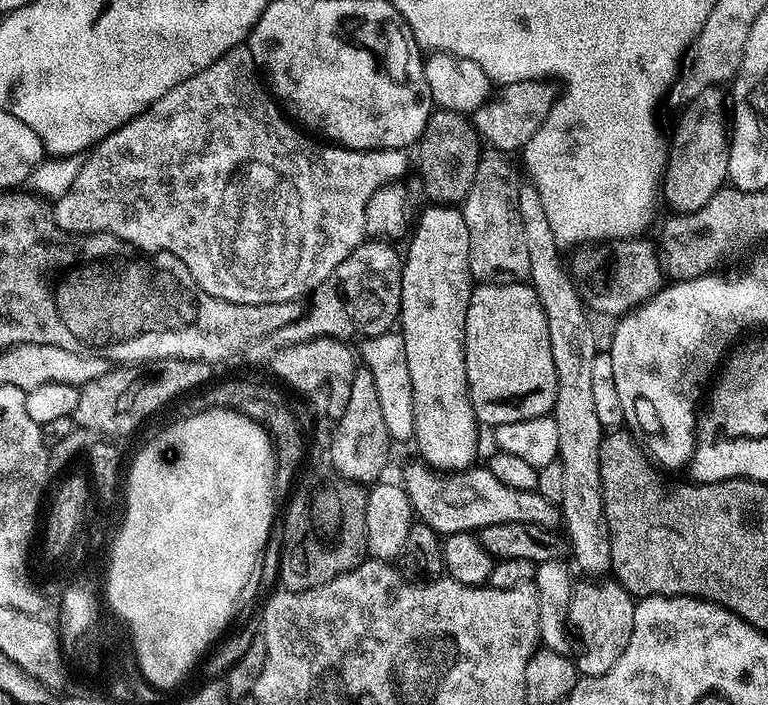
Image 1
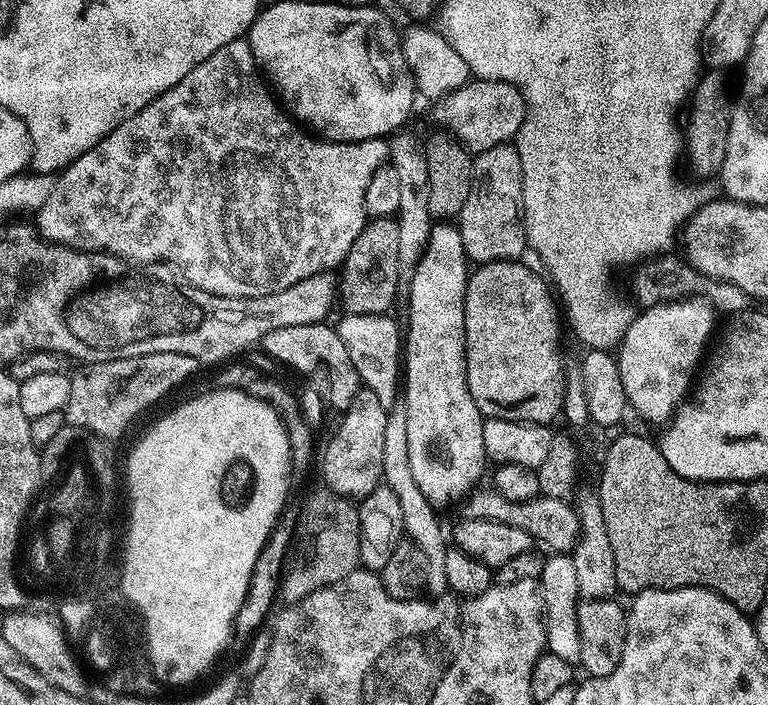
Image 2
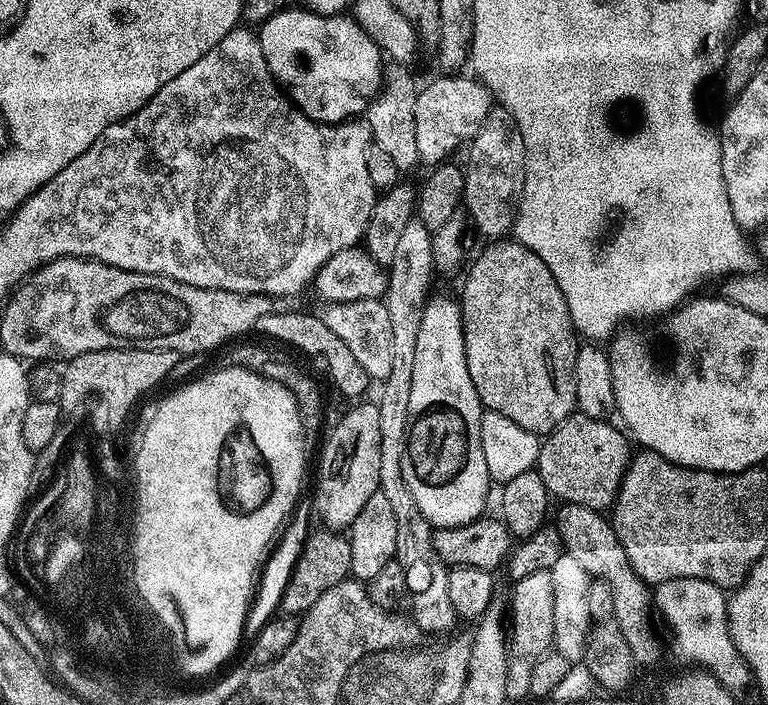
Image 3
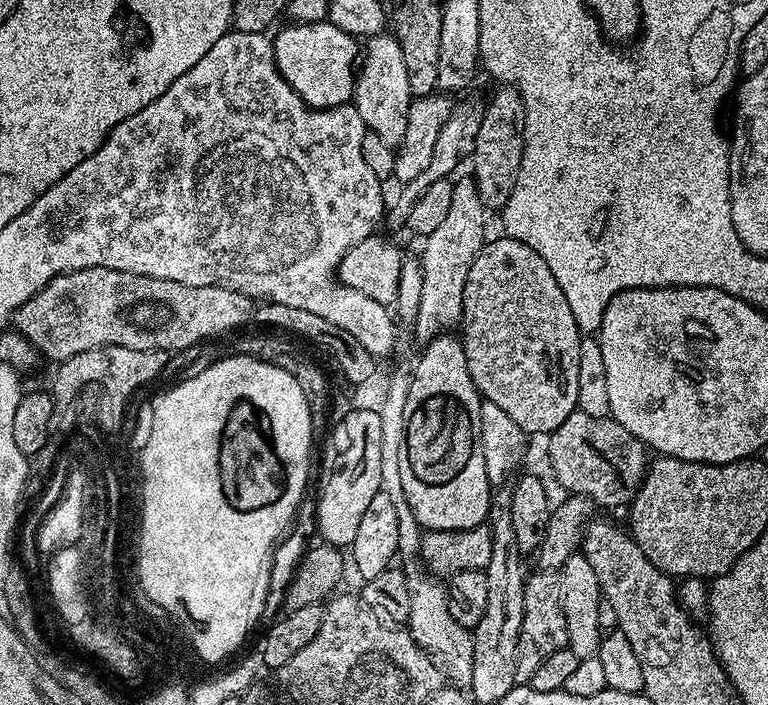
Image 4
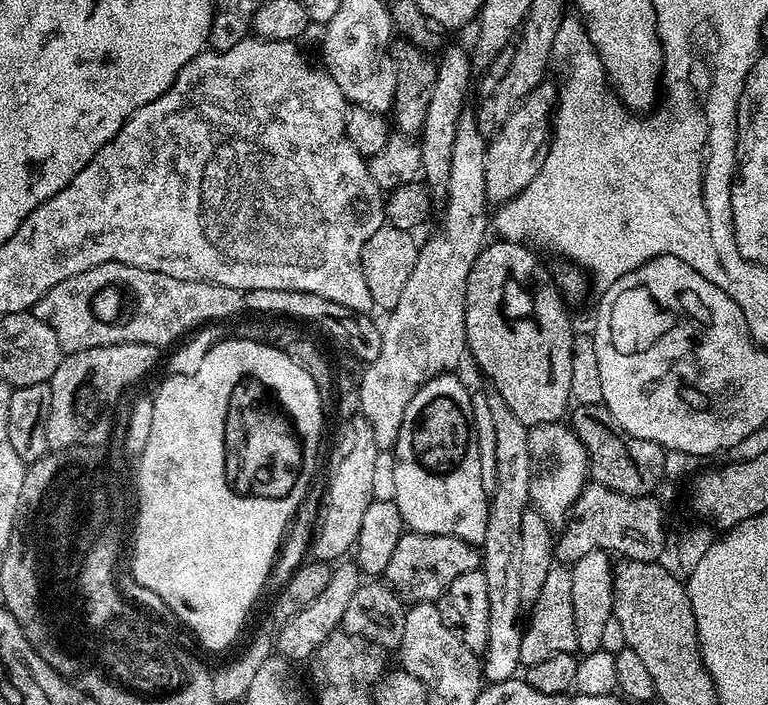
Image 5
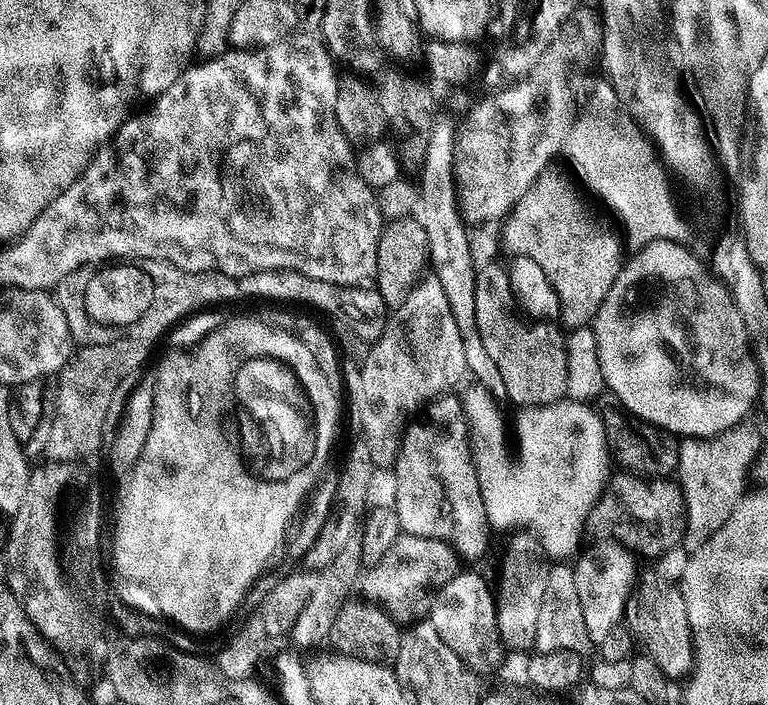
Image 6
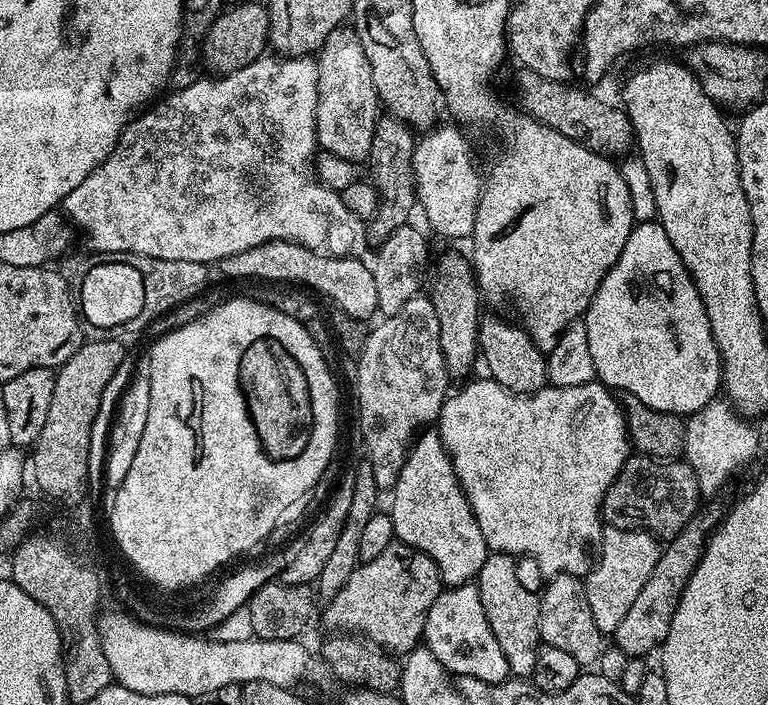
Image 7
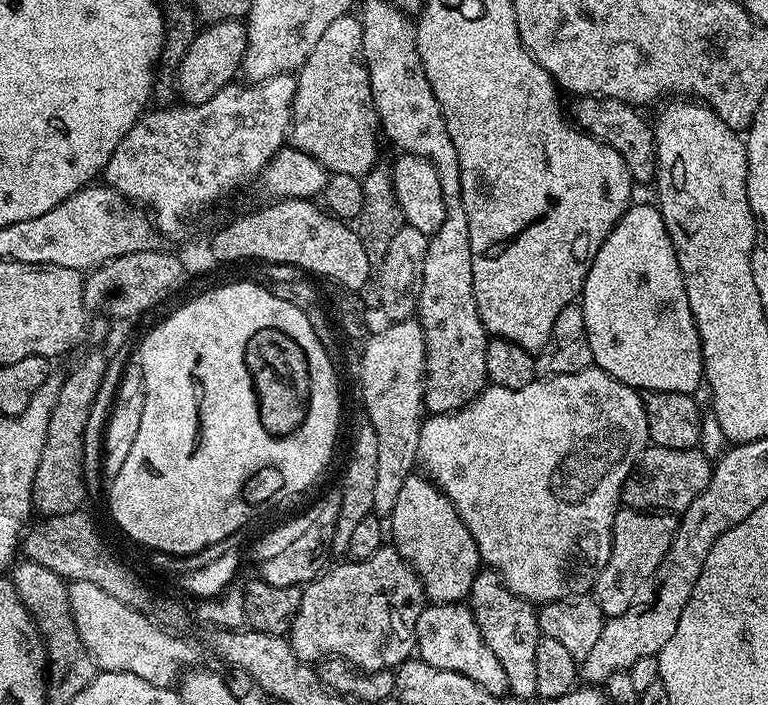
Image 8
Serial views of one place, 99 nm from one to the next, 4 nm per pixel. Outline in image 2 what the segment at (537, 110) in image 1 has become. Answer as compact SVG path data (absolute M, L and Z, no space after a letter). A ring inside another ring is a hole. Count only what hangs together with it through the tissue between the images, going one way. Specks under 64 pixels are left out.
M469 79L458 90L435 101L432 116L445 133L451 134L469 153L485 152L495 144L507 144L524 121L524 99L512 84L501 80Z

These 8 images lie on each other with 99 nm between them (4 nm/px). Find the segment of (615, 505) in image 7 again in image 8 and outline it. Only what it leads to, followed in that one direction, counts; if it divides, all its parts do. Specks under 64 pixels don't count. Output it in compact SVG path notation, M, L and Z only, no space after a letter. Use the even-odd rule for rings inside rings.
M649 446L624 483L623 507L636 508L640 512L679 514L706 490L712 477L713 461L699 447L658 448Z

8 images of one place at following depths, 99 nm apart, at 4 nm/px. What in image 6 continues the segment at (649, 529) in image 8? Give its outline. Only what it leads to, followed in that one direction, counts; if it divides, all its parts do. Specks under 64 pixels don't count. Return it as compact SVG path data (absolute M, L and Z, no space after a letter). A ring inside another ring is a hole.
M600 538L597 541L597 544L592 544L589 548L587 545L581 551L574 564L574 583L586 621L586 631L590 633L592 643L596 646L600 645L602 638L606 638L606 634L610 634L610 630L621 627L624 607L638 583L637 553L611 538Z

